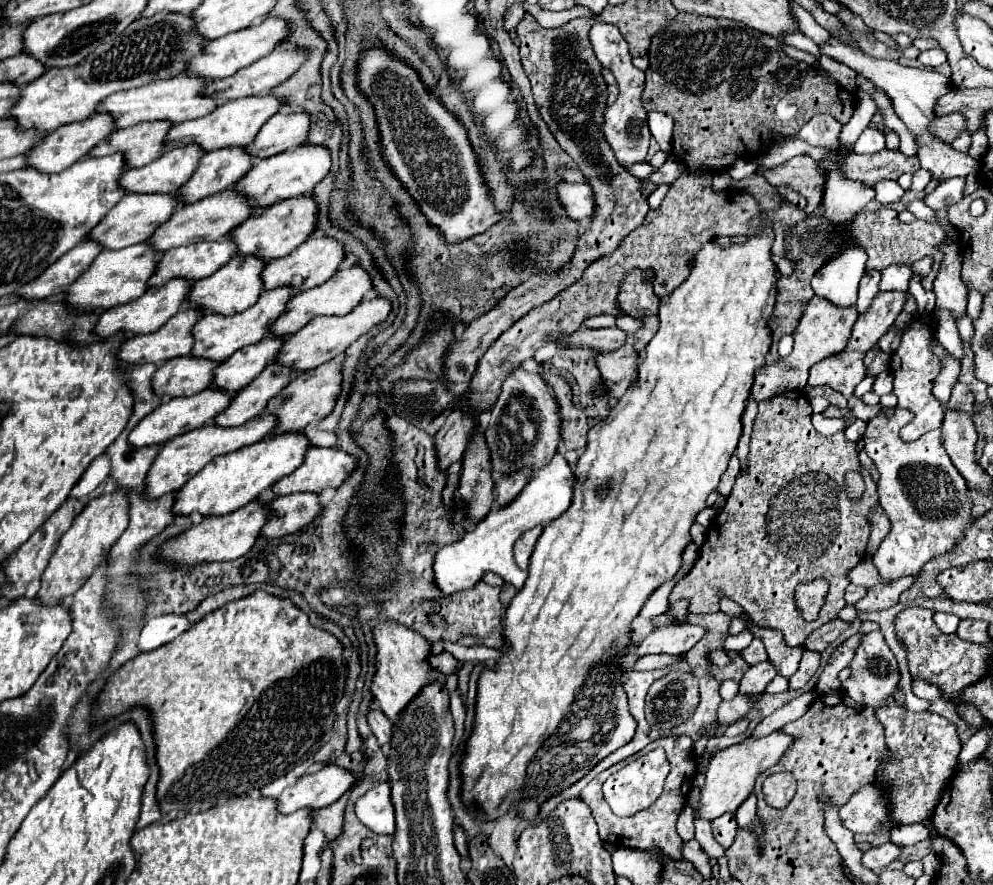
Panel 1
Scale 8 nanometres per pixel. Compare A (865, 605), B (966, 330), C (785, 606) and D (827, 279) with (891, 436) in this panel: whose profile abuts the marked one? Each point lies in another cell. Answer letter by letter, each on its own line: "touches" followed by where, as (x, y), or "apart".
A: touches (900, 578)
B: apart
C: touches (878, 493)
D: apart

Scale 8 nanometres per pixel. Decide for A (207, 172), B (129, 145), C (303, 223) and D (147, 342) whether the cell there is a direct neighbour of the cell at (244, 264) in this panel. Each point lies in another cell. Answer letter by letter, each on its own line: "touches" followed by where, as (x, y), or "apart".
A: apart
B: apart
C: touches (253, 254)
D: touches (196, 306)

